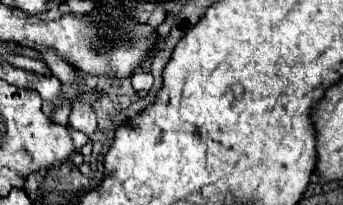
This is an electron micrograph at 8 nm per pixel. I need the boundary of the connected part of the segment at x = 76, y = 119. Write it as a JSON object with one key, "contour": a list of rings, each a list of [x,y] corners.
{"contour":[[[87,95],[83,101],[75,99],[71,103],[73,105],[73,111],[71,111],[71,117],[69,117],[69,127],[71,129],[81,131],[85,135],[91,135],[97,129],[97,117],[93,113],[93,107],[89,105],[95,97],[99,97],[99,95]]]}

